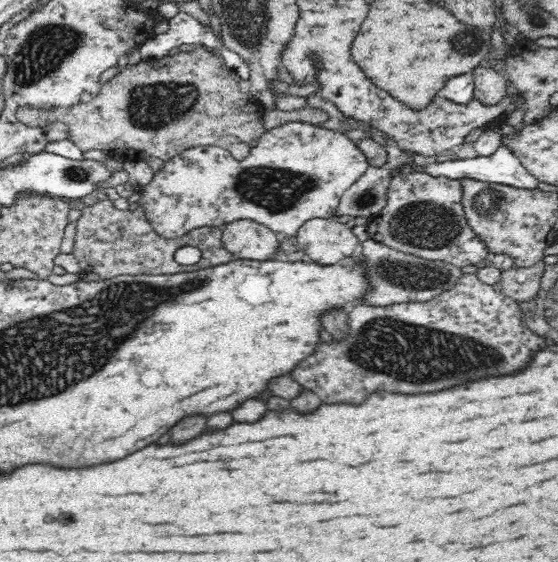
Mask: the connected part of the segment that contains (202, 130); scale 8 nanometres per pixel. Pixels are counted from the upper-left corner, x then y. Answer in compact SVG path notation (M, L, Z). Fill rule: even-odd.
M196 47L192 52L181 51L176 55L146 59L137 64L119 67L107 82L98 85L87 102L68 109L36 110L20 108L16 116L28 126L44 126L50 121L63 122L68 127L70 139L82 152L101 150L108 154L120 154L128 159L160 158L165 163L188 148L218 146L228 151L236 160L248 156L248 143L264 130L259 120L262 109L252 96L242 92L244 84L222 67L221 56L216 59L206 49Z

